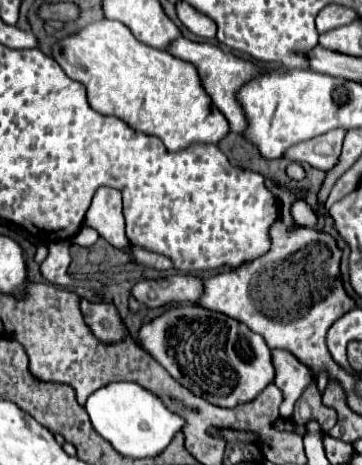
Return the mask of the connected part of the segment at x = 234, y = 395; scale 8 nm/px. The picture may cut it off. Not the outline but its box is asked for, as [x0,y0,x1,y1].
[140,303,274,409]

